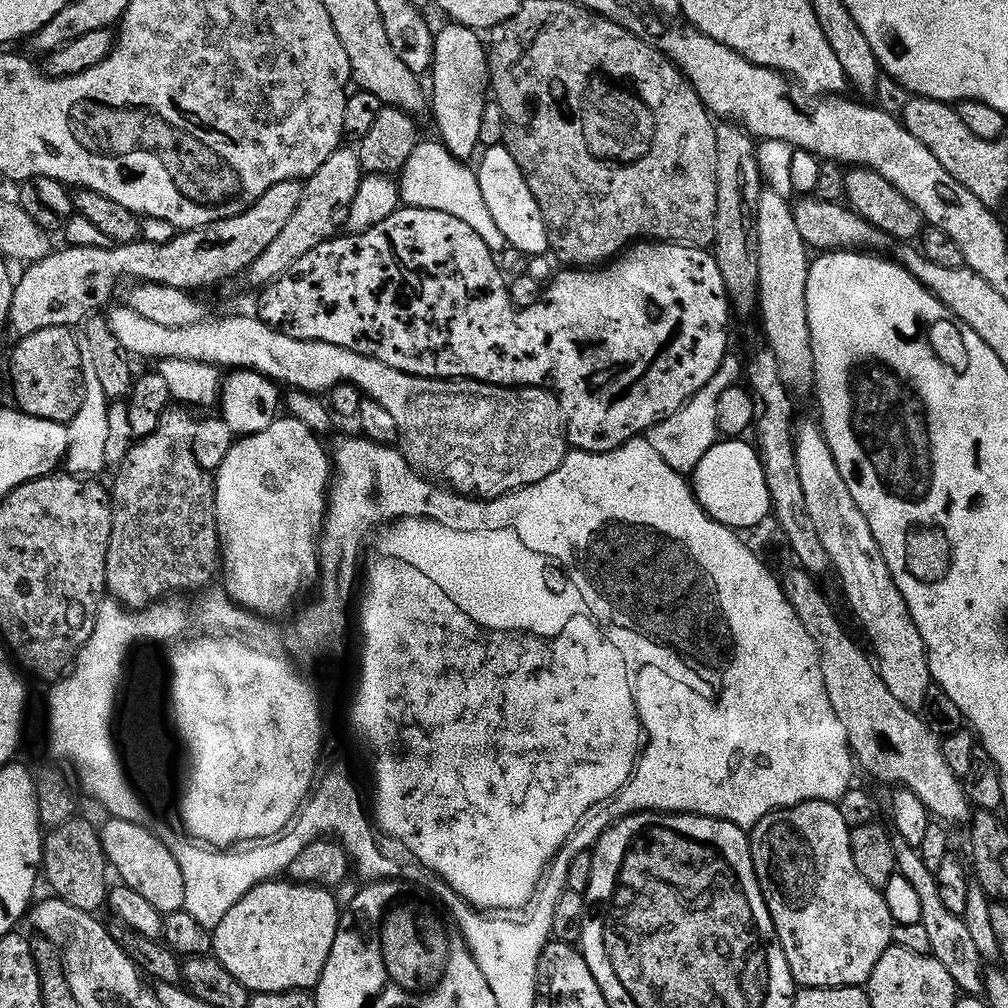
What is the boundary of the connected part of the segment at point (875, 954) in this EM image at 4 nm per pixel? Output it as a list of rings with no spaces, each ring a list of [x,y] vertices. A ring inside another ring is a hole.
[[[811,800],[805,804],[796,804],[793,808],[782,808],[779,812],[772,812],[766,818],[762,818],[762,822],[758,822],[756,827],[751,829],[750,839],[754,870],[758,874],[760,889],[772,915],[782,950],[792,968],[792,978],[797,985],[800,988],[858,988],[867,985],[874,966],[878,966],[878,958],[882,958],[882,954],[886,954],[886,950],[893,947],[894,921],[890,914],[890,906],[886,906],[883,891],[870,886],[870,882],[866,882],[866,878],[862,878],[862,874],[858,874],[858,866],[854,866],[852,829],[849,828],[846,818],[842,818],[839,807],[827,800]]]

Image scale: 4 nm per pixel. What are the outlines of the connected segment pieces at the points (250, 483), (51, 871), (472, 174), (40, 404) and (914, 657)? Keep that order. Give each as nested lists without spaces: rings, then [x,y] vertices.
[[[277,418],[266,430],[237,439],[226,460],[214,472],[222,587],[233,603],[248,612],[267,618],[281,617],[297,603],[296,595],[303,588],[311,589],[317,583],[320,575],[318,541],[324,530],[328,493],[334,479],[334,465],[329,453],[324,453],[320,440],[301,420]]]
[[[75,818],[60,827],[53,827],[44,842],[43,875],[48,875],[48,884],[59,899],[70,902],[78,910],[93,914],[109,903],[110,865],[108,855],[100,841],[100,828],[88,820]]]
[[[425,139],[410,154],[404,171],[399,173],[400,199],[407,207],[421,208],[422,210],[438,210],[466,222],[482,242],[486,242],[493,254],[509,247],[506,238],[490,214],[489,207],[482,196],[477,173],[462,160],[456,160],[450,150],[435,139]]]
[[[70,328],[38,330],[38,334],[25,336],[17,344],[20,345],[12,352],[12,392],[16,395],[15,407],[34,418],[65,426],[71,424],[84,397],[86,356],[77,333]]]
[[[815,419],[804,420],[801,424],[799,421],[794,428],[794,443],[810,518],[818,529],[822,547],[830,554],[835,575],[840,575],[840,584],[853,614],[860,619],[862,627],[868,628],[868,640],[872,643],[874,663],[880,670],[882,682],[890,686],[890,694],[894,694],[898,702],[912,712],[923,713],[934,686],[928,648],[906,606],[906,598],[902,598],[902,590],[898,590],[890,574],[890,566],[886,566],[886,558],[882,558],[878,542],[874,542],[874,530],[870,530],[866,514],[858,510],[858,502],[854,502],[846,487],[819,423]]]

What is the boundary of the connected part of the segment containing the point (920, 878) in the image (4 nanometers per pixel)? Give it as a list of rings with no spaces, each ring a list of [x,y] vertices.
[[[902,839],[896,840],[896,867],[899,875],[904,876],[918,893],[921,924],[929,932],[932,955],[936,957],[936,960],[942,962],[946,970],[949,970],[959,991],[965,995],[983,995],[985,993],[986,962],[981,951],[978,950],[978,944],[971,937],[970,928],[966,926],[963,917],[956,916],[942,901],[935,873],[928,870],[919,851],[911,848]]]

